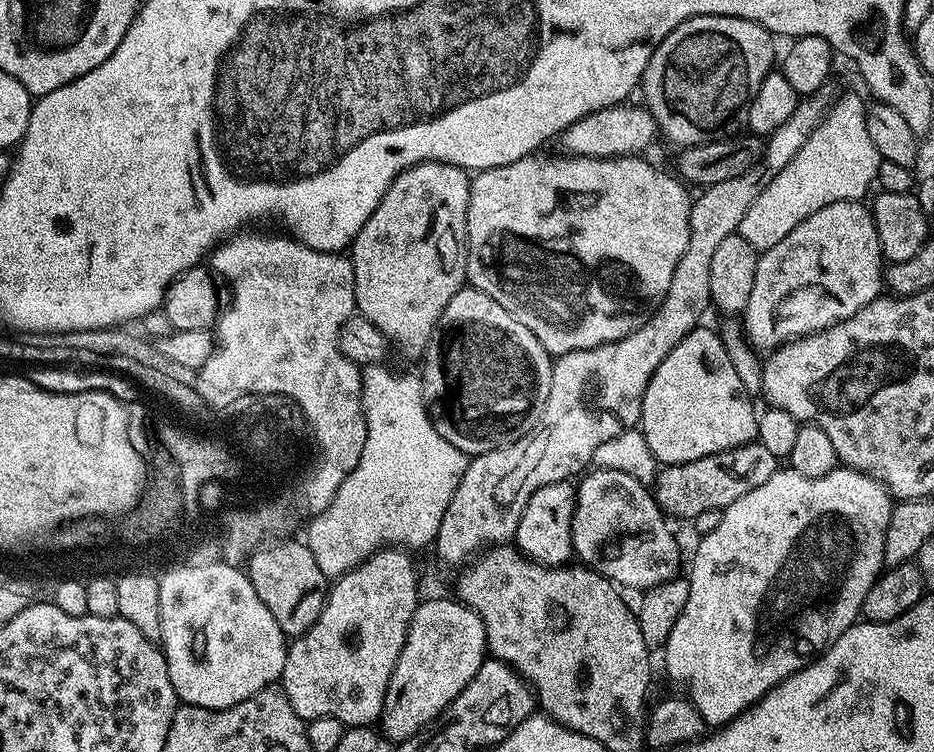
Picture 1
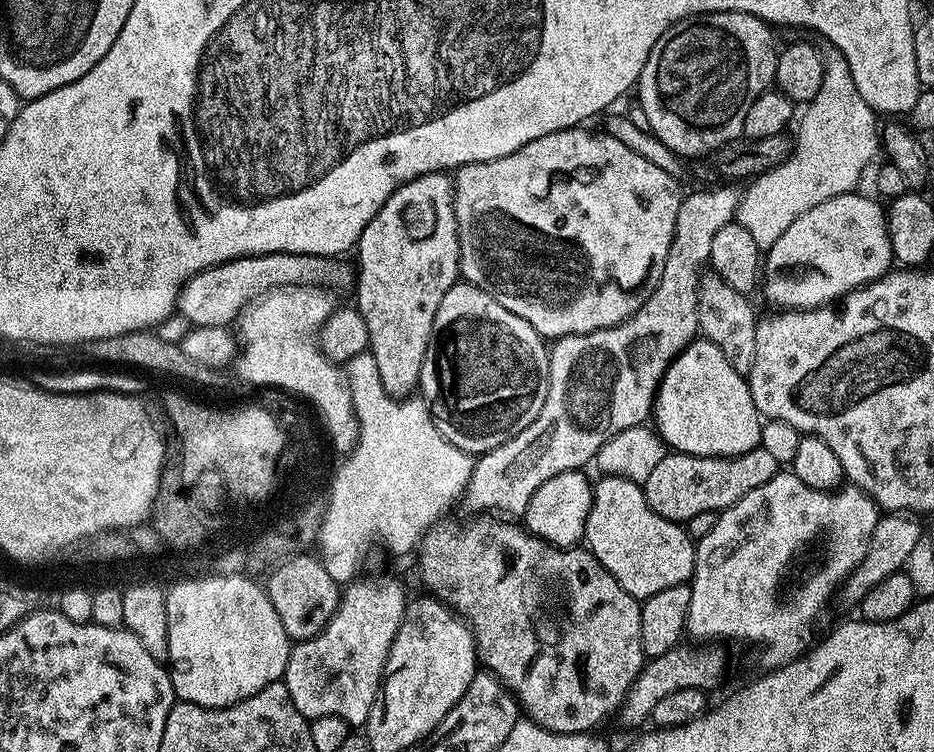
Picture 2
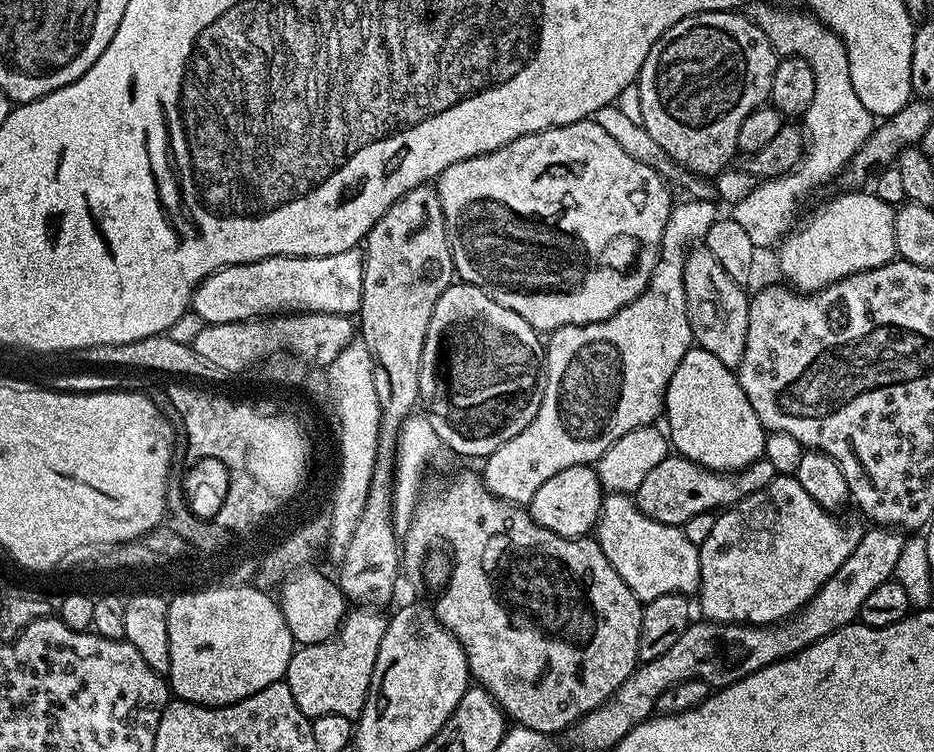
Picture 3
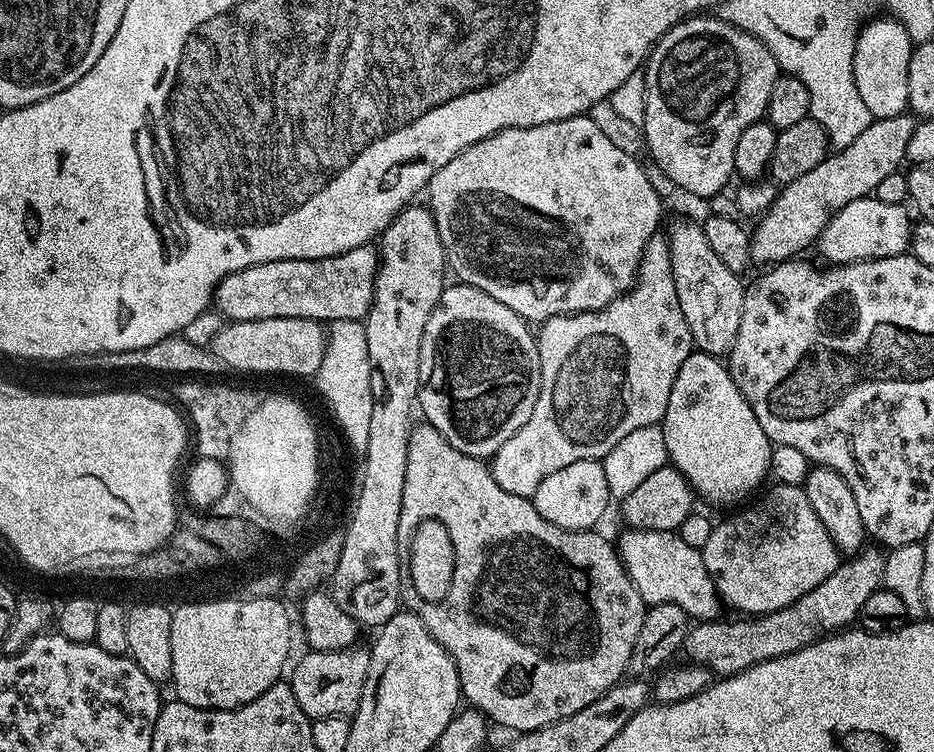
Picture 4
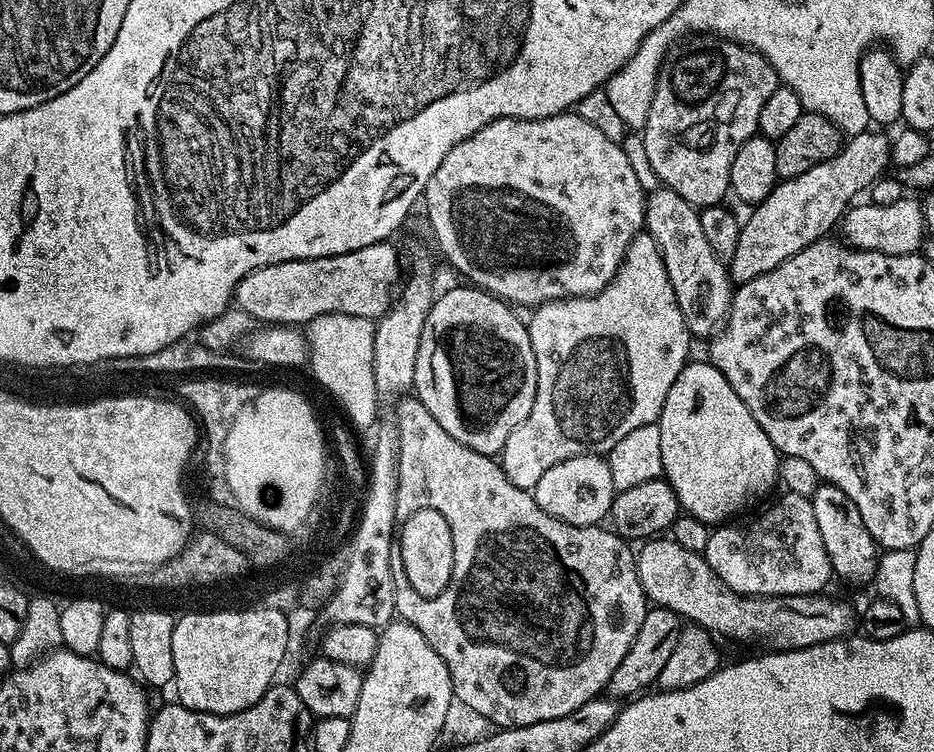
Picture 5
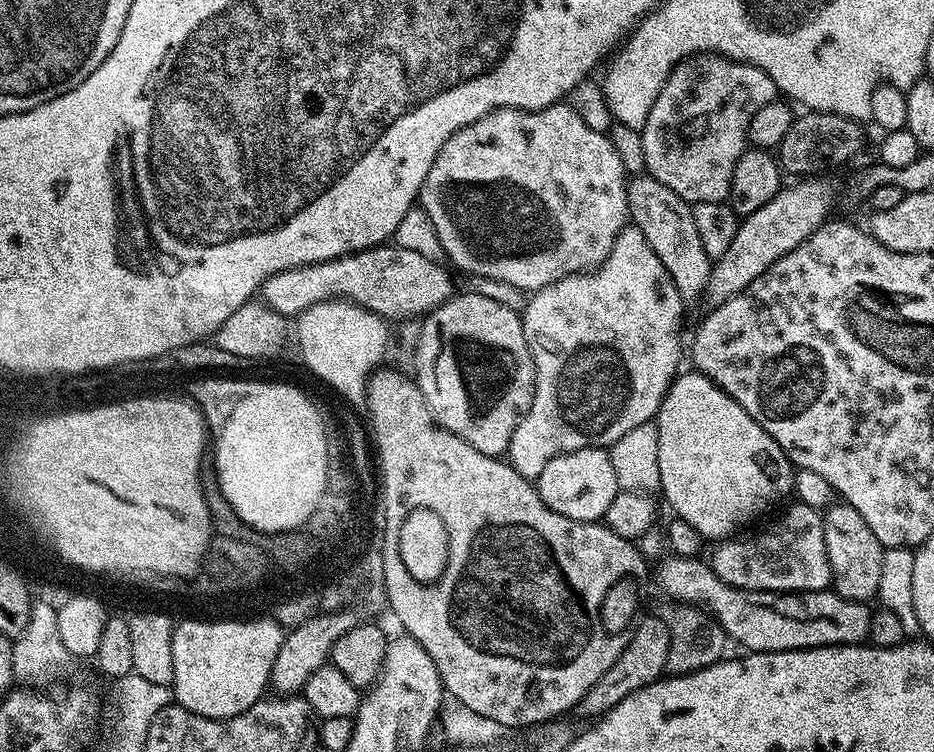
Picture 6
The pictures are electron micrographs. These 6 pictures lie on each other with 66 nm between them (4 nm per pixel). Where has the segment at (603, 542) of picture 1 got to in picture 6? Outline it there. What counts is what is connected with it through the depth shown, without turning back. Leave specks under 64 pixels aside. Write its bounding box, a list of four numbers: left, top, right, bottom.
[654,554,873,653]

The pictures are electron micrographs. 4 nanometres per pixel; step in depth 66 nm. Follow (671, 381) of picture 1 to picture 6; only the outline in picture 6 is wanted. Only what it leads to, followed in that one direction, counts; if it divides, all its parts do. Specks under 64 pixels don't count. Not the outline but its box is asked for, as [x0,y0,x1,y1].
[654,370,794,542]

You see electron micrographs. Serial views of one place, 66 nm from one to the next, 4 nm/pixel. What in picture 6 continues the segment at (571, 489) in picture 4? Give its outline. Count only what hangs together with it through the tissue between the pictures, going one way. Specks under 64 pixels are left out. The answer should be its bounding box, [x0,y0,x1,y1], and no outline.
[534,448,621,521]

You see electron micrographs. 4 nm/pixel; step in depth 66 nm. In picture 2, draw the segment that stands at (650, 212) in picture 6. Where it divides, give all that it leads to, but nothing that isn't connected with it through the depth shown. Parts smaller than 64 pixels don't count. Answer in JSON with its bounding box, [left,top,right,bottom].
[699,272,758,378]

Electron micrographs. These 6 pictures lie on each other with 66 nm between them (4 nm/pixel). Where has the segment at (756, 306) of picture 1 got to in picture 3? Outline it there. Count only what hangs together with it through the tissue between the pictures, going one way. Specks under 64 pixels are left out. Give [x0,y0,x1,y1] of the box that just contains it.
[779,191,897,294]

